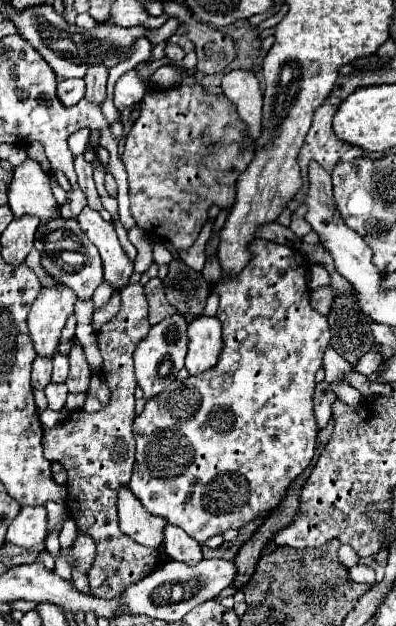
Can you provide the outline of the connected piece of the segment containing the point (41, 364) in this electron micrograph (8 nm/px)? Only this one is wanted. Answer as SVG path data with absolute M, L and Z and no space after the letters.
M36 356L32 366L32 386L42 390L50 382L50 372L52 372L52 360Z

